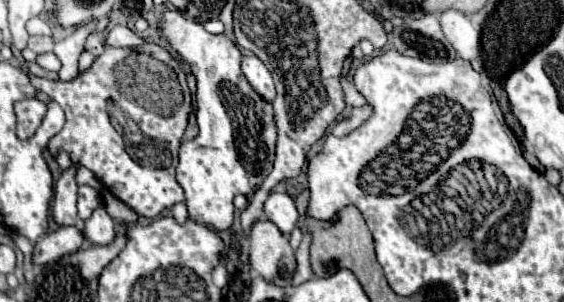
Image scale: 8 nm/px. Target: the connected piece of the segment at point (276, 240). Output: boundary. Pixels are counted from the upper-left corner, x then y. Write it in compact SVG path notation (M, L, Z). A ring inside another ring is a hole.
M258 220L250 232L250 266L274 286L290 286L296 270L294 250L284 234L266 220Z

